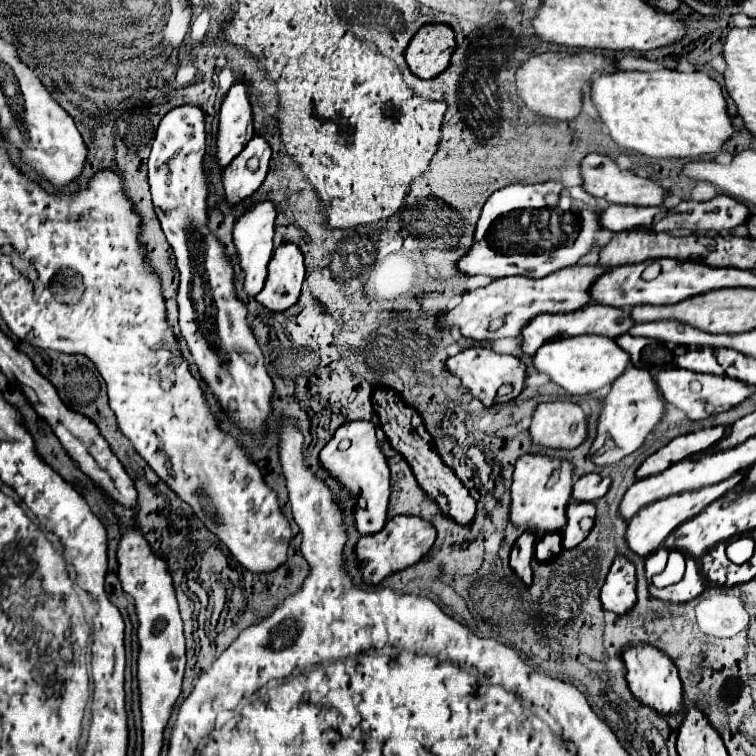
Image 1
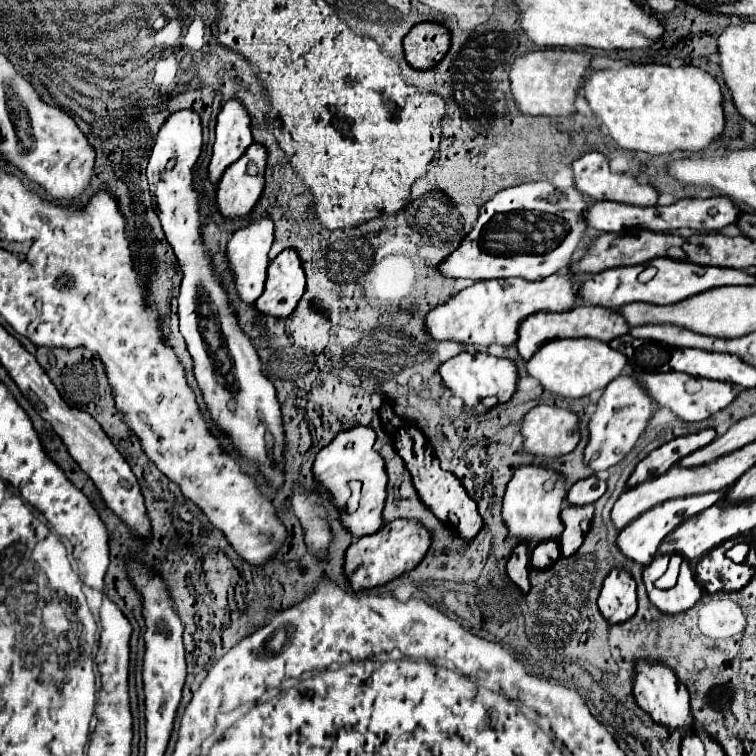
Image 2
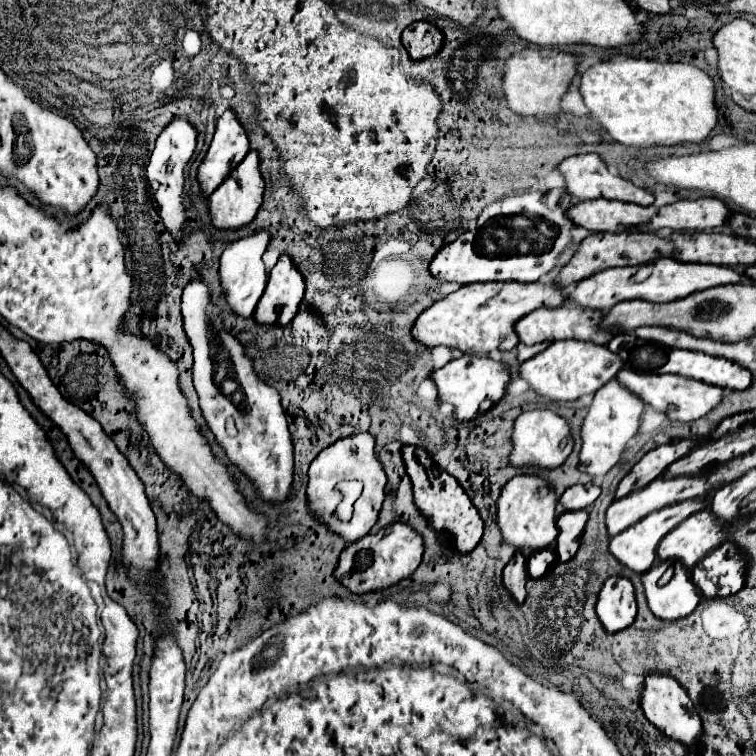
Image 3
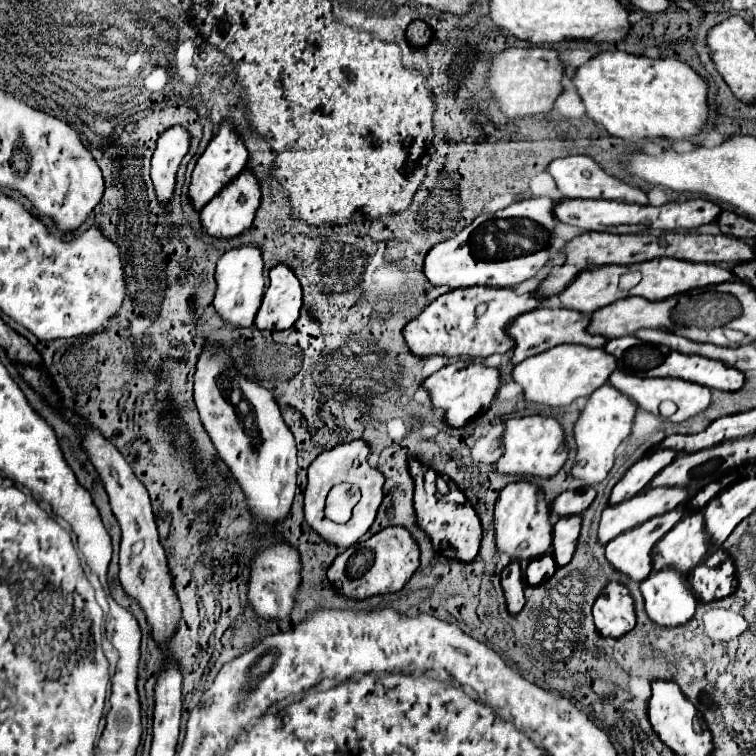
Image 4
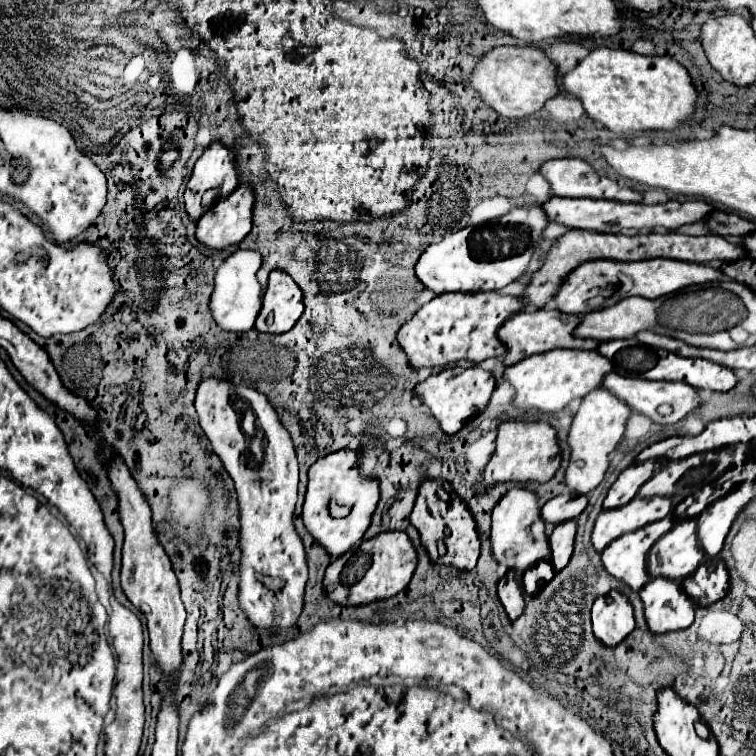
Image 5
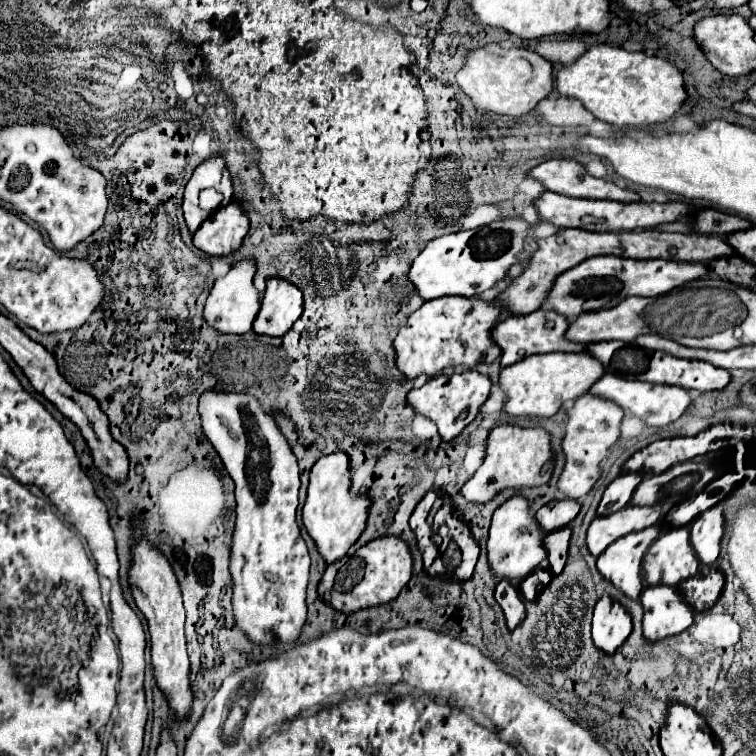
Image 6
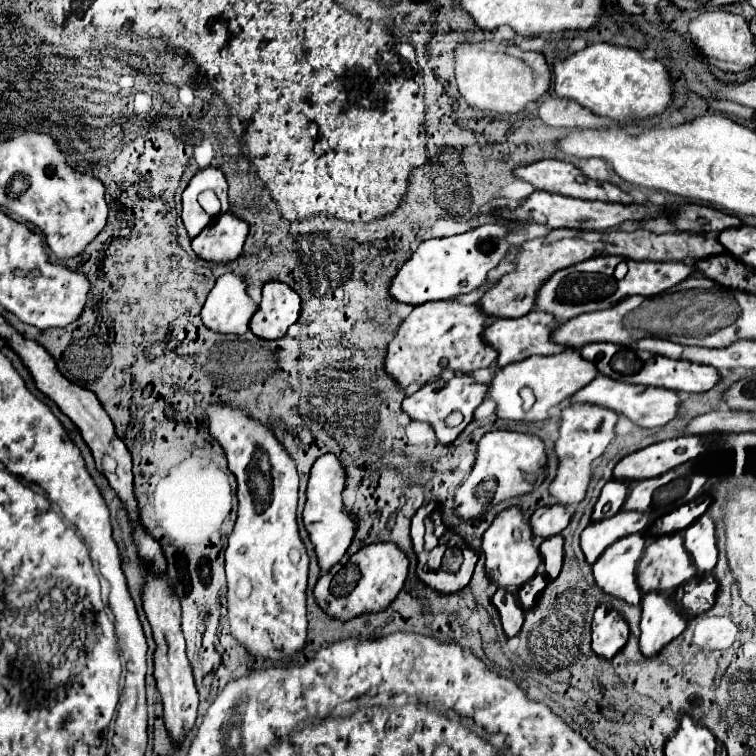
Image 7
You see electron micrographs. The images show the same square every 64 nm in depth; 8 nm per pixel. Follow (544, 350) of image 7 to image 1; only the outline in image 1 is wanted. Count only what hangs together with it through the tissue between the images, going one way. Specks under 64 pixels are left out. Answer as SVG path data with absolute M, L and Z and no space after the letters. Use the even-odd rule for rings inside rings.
M590 302L584 308L570 314L538 314L522 330L522 352L526 356L534 356L542 344L554 338L570 338L570 336L582 336L582 334L598 334L598 336L616 338L616 336L626 334L632 328L632 324L634 322L626 310L596 304L596 302Z

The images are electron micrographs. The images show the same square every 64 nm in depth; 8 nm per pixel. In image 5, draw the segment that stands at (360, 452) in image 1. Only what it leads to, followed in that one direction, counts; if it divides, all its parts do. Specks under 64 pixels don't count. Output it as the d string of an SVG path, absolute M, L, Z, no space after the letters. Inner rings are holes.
M350 448L332 452L324 458L318 458L308 472L308 492L304 502L304 526L306 530L316 538L316 542L332 556L342 556L348 552L356 542L362 540L370 516L378 504L378 486L376 480L362 480L358 474L358 454ZM330 500L336 500L340 506L350 506L350 514L344 518L332 518L330 516Z

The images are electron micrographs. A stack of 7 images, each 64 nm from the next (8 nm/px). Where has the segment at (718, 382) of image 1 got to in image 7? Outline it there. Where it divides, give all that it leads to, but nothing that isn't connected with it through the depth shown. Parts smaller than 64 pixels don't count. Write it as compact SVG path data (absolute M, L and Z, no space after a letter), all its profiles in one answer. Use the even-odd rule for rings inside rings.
M598 374L586 388L582 388L574 396L570 396L570 404L576 404L576 402L578 404L588 402L588 404L600 404L602 408L612 408L612 412L624 414L636 426L642 426L642 428L656 428L656 426L668 424L676 416L676 410L680 404L678 394L674 390L626 384L626 382L618 382L618 380L612 380L602 374Z

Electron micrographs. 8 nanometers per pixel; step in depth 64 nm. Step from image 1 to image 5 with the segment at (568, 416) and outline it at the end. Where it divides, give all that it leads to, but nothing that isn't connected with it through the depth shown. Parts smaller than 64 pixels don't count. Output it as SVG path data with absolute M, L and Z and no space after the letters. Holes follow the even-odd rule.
M502 422L496 434L496 450L482 470L482 478L472 486L476 494L488 492L500 482L548 482L560 466L560 448L556 442L556 430L546 422Z

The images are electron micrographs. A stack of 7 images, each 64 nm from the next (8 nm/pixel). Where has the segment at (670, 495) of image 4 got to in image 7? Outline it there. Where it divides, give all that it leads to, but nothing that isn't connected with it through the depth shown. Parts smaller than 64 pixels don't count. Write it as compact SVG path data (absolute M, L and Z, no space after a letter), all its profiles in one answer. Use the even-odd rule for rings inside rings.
M618 512L608 520L600 520L596 524L588 524L580 534L580 548L588 566L592 566L598 556L616 540L642 532L650 524L650 518L644 512Z

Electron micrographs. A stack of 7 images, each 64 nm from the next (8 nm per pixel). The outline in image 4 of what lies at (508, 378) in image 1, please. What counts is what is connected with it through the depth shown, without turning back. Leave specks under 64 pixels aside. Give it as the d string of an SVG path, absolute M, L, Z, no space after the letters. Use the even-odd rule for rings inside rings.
M458 360L458 362L452 362L448 366L440 368L432 376L428 376L422 386L428 390L432 406L436 410L444 410L444 422L450 428L462 428L480 410L490 406L498 386L500 386L500 372L496 368L486 368L482 362Z

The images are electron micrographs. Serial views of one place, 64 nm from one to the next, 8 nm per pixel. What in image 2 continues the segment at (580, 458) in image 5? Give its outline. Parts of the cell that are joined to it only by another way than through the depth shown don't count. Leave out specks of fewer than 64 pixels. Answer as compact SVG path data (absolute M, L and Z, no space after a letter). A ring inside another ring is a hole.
M622 374L616 380L612 380L604 388L596 404L596 412L588 422L590 438L584 448L584 464L594 472L602 472L618 464L634 448L650 416L652 416L652 398L642 390L640 384L636 384L636 380L632 380L632 376Z

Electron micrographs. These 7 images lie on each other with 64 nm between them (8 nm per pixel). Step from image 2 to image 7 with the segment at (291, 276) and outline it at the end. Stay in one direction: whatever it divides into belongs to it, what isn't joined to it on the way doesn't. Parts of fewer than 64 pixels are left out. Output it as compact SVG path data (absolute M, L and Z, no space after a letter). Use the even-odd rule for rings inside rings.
M282 282L262 288L262 302L250 320L250 330L260 338L282 338L300 316L298 294Z

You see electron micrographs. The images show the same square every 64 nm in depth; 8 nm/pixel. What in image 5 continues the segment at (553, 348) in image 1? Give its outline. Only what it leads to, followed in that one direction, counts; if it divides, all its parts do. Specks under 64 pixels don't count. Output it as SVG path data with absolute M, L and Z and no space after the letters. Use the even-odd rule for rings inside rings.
M550 350L520 360L504 370L504 380L514 386L514 406L534 408L540 412L558 412L570 400L584 398L590 390L598 388L602 378L612 370L610 360L594 350Z

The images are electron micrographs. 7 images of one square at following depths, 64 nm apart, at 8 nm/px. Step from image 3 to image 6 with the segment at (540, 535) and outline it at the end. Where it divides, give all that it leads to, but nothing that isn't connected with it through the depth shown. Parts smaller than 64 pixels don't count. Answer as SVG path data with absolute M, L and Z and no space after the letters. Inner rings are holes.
M514 496L494 512L492 526L488 532L486 552L488 552L488 564L490 564L492 572L500 580L508 580L508 582L518 582L518 580L522 582L546 558L546 550L544 550L542 538L540 538L540 528L536 524L534 516L530 516L526 498Z

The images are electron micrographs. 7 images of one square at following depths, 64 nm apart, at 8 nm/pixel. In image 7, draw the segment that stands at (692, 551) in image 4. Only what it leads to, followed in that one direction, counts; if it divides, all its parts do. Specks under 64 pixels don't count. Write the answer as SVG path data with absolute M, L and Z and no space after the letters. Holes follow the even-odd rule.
M666 534L654 538L646 548L644 556L638 562L636 576L638 586L644 592L664 592L668 594L672 588L688 582L696 574L696 566L692 564L682 534Z

